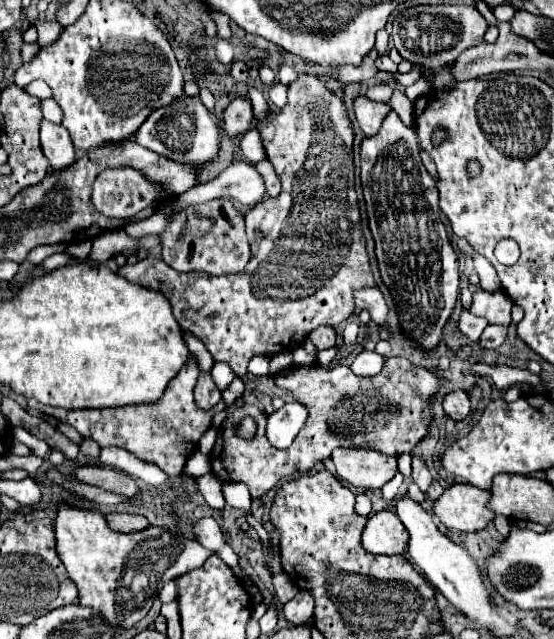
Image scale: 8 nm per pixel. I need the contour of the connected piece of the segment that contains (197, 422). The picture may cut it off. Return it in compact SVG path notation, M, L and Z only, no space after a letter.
M190 354L186 364L180 368L180 374L172 382L176 384L176 400L168 400L164 396L152 404L102 408L102 410L90 408L90 410L70 410L70 412L64 408L44 408L44 406L36 406L36 408L46 416L54 416L60 422L72 424L82 436L90 436L100 446L120 446L132 452L134 456L138 456L140 460L156 464L170 478L176 478L182 474L186 460L196 450L200 436L210 428L214 414L226 406L224 402L218 402L212 410L202 410L194 404L192 390L196 386L198 374L200 374L198 360Z

